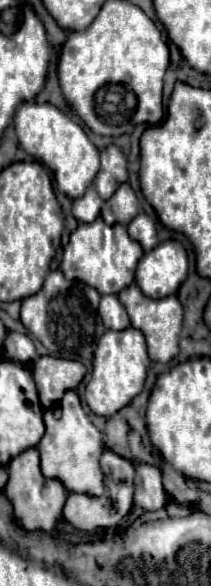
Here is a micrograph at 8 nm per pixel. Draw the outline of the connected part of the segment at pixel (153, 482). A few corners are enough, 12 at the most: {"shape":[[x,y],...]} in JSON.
{"shape":[[138,465],[134,503],[158,511],[168,503],[160,471]]}

